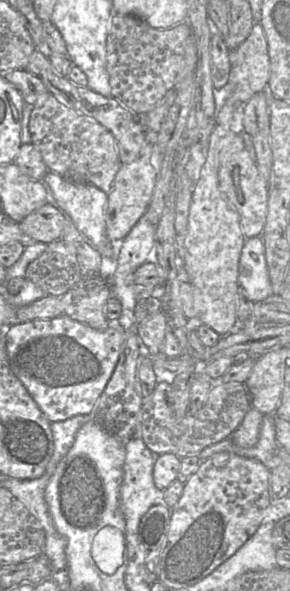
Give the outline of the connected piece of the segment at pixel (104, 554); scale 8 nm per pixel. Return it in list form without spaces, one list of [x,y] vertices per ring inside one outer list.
[[[116,527],[102,528],[92,541],[91,555],[100,571],[112,575],[123,563],[125,536]]]

